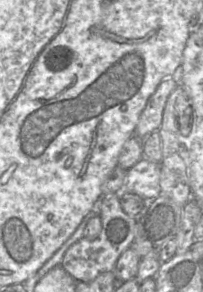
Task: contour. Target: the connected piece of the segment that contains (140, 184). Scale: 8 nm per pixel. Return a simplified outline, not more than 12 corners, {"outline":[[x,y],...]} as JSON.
{"outline":[[142,158],[127,170],[124,190],[161,194],[161,162]]}

